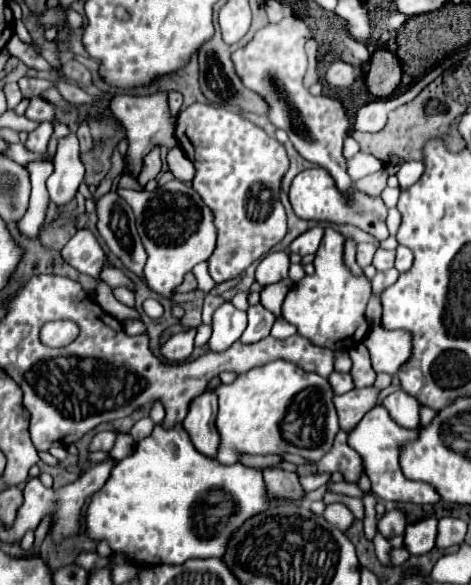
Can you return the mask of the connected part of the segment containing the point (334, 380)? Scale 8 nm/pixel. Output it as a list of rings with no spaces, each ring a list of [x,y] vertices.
[[[333,372],[329,376],[329,382],[331,382],[331,388],[333,388],[335,394],[345,394],[345,392],[349,392],[349,390],[355,388],[351,376],[349,374],[341,374],[341,372]]]

